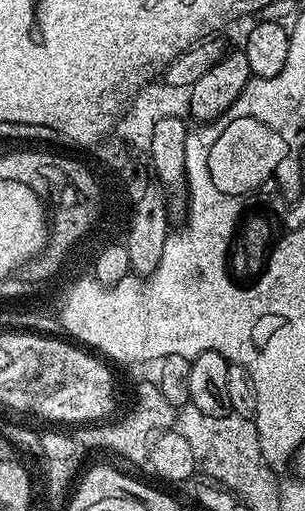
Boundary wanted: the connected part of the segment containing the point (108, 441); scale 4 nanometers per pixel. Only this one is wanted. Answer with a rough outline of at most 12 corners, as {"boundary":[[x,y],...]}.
{"boundary":[[142,378],[121,421],[82,426],[76,441],[135,465],[179,411]]}

